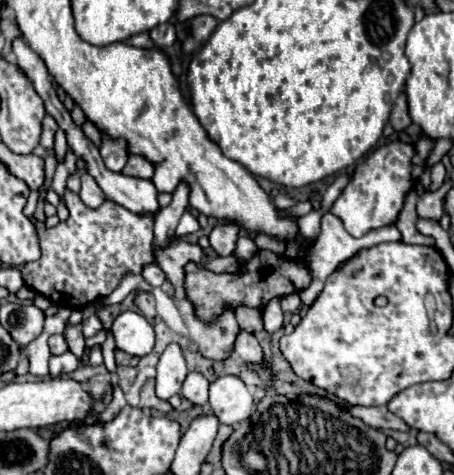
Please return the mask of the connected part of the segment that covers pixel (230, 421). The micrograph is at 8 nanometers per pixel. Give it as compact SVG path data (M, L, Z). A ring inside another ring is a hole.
M236 375L218 377L210 383L208 407L224 425L236 425L242 419L250 417L254 411L250 391Z

